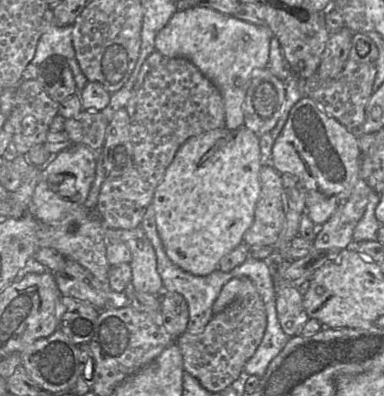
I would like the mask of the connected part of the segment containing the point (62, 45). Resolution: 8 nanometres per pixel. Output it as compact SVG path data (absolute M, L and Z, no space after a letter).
M54 22L46 28L38 41L33 59L23 72L23 80L36 79L42 63L53 55L60 55L67 60L78 91L81 92L84 89L88 80L76 58L76 52L73 46L73 29L73 25L60 27Z

